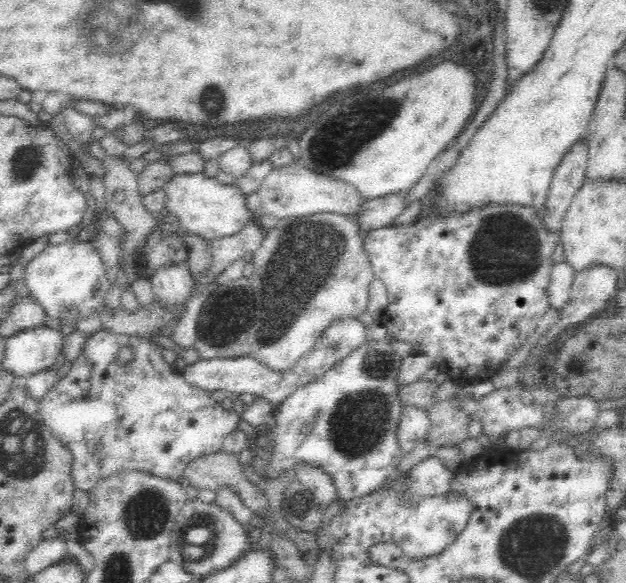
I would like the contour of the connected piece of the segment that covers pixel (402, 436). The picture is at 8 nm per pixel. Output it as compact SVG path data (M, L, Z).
M403 406L396 423L394 436L403 453L412 451L418 442L422 442L429 427L428 409Z

